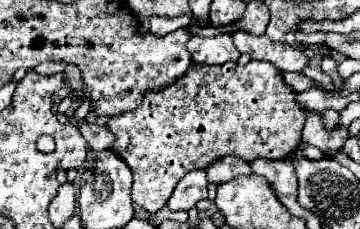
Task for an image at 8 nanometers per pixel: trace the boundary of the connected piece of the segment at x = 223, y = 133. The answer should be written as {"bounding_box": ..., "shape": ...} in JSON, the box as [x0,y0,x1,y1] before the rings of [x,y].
{"bounding_box":[108,62,308,212],"shape":[[[226,62],[222,66],[190,66],[186,70],[184,76],[180,76],[178,80],[174,80],[170,86],[166,88],[160,88],[160,90],[148,90],[140,102],[138,108],[130,110],[130,112],[124,112],[120,116],[112,116],[110,122],[108,122],[108,128],[110,132],[116,136],[116,142],[114,142],[114,148],[118,150],[118,154],[122,156],[122,160],[130,166],[132,170],[132,176],[134,176],[134,184],[132,184],[132,202],[142,206],[144,210],[148,212],[158,212],[162,206],[166,206],[176,182],[190,170],[198,170],[198,168],[206,168],[210,162],[218,160],[218,158],[224,158],[224,156],[238,156],[246,162],[254,160],[254,158],[270,158],[270,160],[280,160],[280,158],[286,158],[290,156],[296,148],[298,148],[298,142],[300,142],[300,134],[302,134],[302,128],[304,128],[304,122],[308,118],[308,110],[296,100],[296,92],[292,90],[292,86],[286,84],[286,80],[282,78],[282,72],[270,64],[270,62],[248,62],[246,66],[238,66],[236,62]]]}

